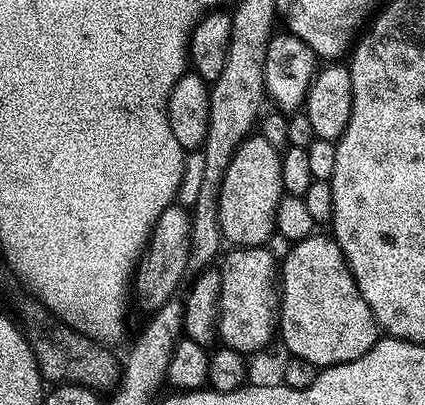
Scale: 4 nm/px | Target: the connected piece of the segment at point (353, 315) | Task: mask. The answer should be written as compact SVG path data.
M310 235L298 243L289 245L290 253L286 261L280 264L280 311L278 328L280 340L286 343L289 355L293 358L304 358L304 362L312 362L319 370L331 368L333 364L347 364L360 358L373 344L380 339L378 320L372 314L364 294L356 286L354 276L346 264L340 246L333 235Z

